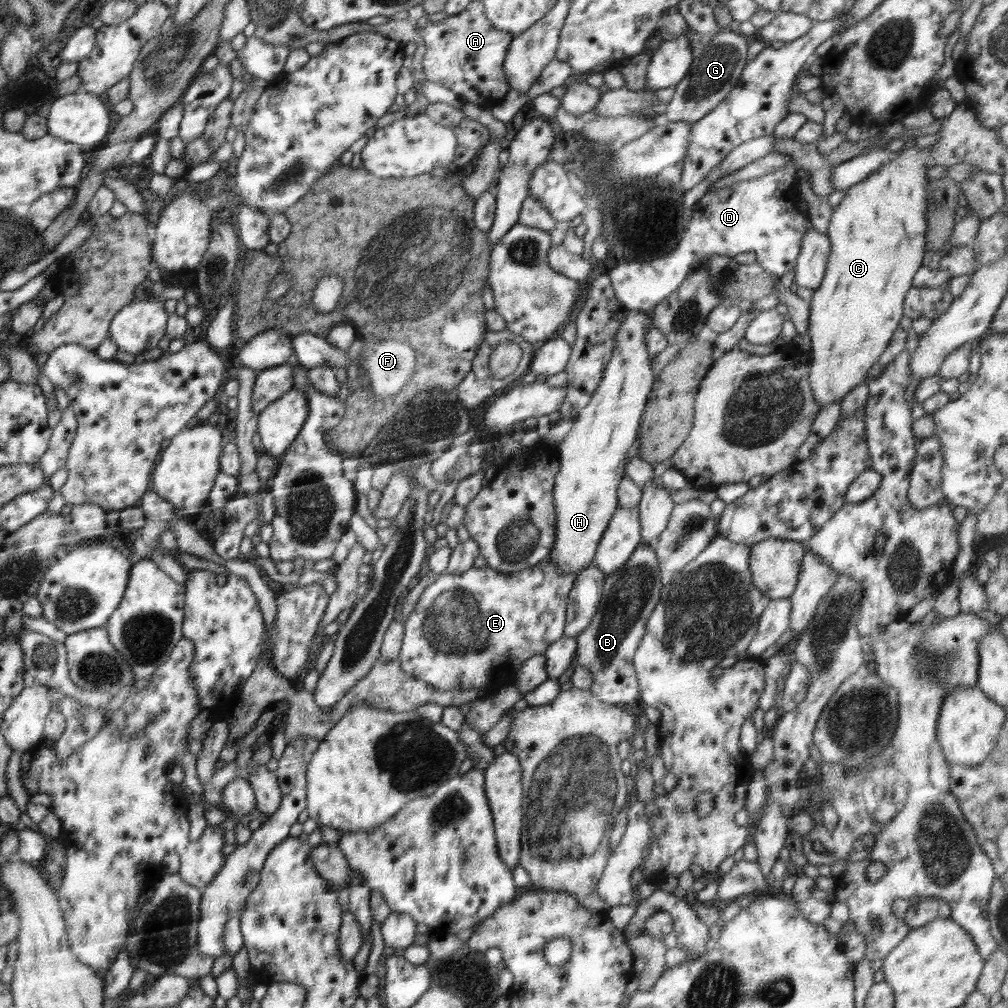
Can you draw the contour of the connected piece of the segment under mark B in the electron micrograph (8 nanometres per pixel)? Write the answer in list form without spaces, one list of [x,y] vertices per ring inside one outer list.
[[[640,542],[628,562],[606,577],[596,613],[578,636],[575,662],[592,674],[590,692],[602,702],[624,706],[638,700],[640,688],[634,670],[633,658],[646,633],[648,617],[658,605],[662,581],[658,570],[658,557],[652,546]]]

